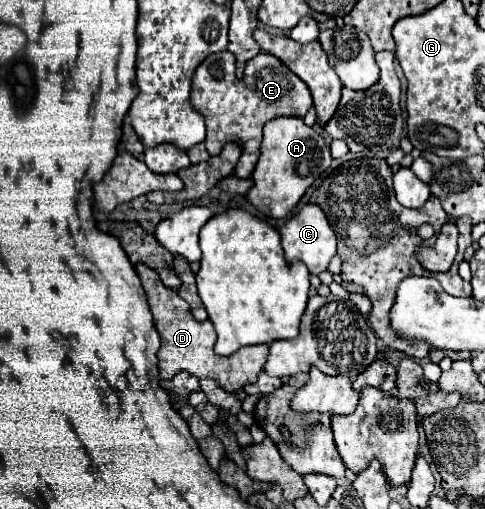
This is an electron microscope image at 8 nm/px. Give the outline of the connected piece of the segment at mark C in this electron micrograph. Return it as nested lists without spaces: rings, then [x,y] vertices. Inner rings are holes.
[[[304,204],[298,210],[298,214],[294,214],[280,228],[280,236],[282,236],[282,248],[284,248],[288,264],[294,260],[300,260],[308,266],[310,274],[316,274],[316,276],[328,268],[332,256],[336,254],[336,234],[328,224],[326,214],[316,204]]]

